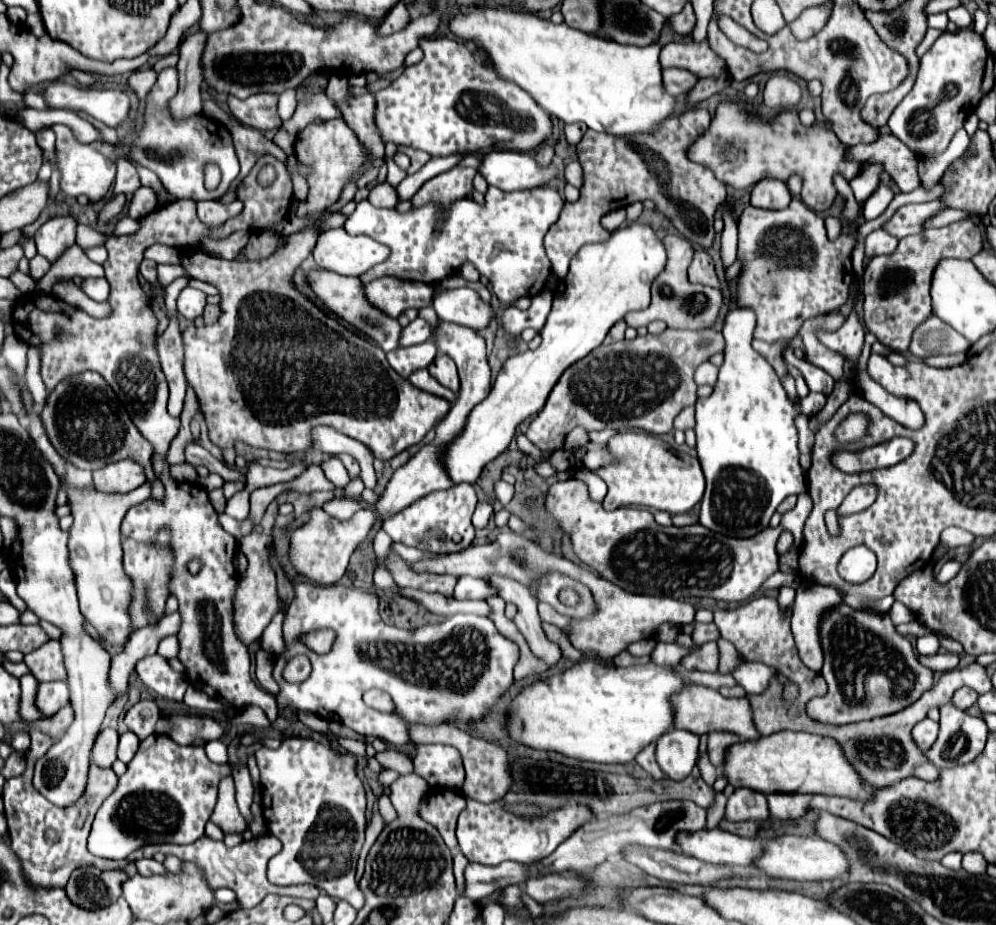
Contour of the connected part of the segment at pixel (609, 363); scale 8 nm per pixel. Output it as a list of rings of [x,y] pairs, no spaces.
[[[665,329],[661,335],[599,345],[577,361],[577,365],[565,369],[543,411],[531,421],[525,435],[539,449],[557,449],[563,437],[577,425],[587,431],[637,427],[653,435],[669,433],[677,413],[697,401],[697,383],[693,379],[697,365],[717,353],[719,347],[725,347],[725,341],[715,329]]]

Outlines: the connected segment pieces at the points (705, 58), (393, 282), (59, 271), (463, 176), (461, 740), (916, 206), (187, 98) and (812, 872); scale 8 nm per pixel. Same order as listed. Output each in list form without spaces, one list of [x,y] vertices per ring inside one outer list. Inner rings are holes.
[[[691,37],[683,41],[673,41],[667,43],[661,49],[661,67],[677,67],[677,69],[687,69],[699,77],[709,77],[709,75],[719,75],[725,69],[725,61],[713,53],[709,41],[693,41]]]
[[[381,277],[367,283],[365,293],[369,301],[391,317],[399,317],[409,307],[429,307],[433,287],[417,281],[401,281],[395,277]]]
[[[73,245],[69,247],[63,257],[49,269],[49,273],[37,283],[35,291],[37,293],[51,293],[53,289],[53,283],[59,279],[59,277],[65,277],[65,279],[73,279],[73,277],[103,277],[105,271],[103,271],[103,265],[97,265],[93,261],[89,261],[83,253],[81,247]]]
[[[453,167],[453,169],[449,169],[449,171],[441,173],[441,175],[433,177],[431,181],[427,181],[427,183],[413,195],[413,207],[421,207],[425,205],[425,203],[429,203],[429,201],[439,201],[439,204],[448,207],[453,201],[457,201],[457,199],[469,197],[471,191],[473,191],[473,185],[471,185],[473,177],[475,177],[475,169],[469,169],[469,167]]]
[[[435,725],[435,727],[413,727],[413,741],[423,741],[423,743],[449,743],[461,751],[463,765],[465,765],[465,783],[461,791],[481,803],[493,803],[503,799],[513,785],[511,777],[511,765],[507,759],[507,753],[501,745],[489,743],[477,737],[471,737],[469,733],[457,729],[455,725]]]
[[[929,201],[929,203],[907,203],[897,209],[897,213],[883,225],[885,231],[895,235],[897,239],[923,233],[925,223],[935,217],[939,211],[947,209],[943,201]]]
[[[191,31],[181,47],[179,47],[179,91],[177,95],[169,101],[169,113],[175,121],[185,121],[193,115],[199,115],[203,111],[203,101],[201,101],[201,53],[205,45],[205,33]]]
[[[781,835],[775,839],[767,839],[765,853],[757,861],[757,867],[769,875],[779,879],[795,879],[795,881],[833,881],[849,873],[849,859],[841,849],[821,837],[795,837]]]

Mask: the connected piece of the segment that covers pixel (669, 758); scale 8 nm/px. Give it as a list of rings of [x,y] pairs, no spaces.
[[[679,729],[669,731],[657,741],[655,757],[659,767],[675,781],[683,781],[697,761],[699,737]]]

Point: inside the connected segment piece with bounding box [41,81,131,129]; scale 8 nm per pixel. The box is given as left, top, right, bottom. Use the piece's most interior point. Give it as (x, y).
(110, 106)

